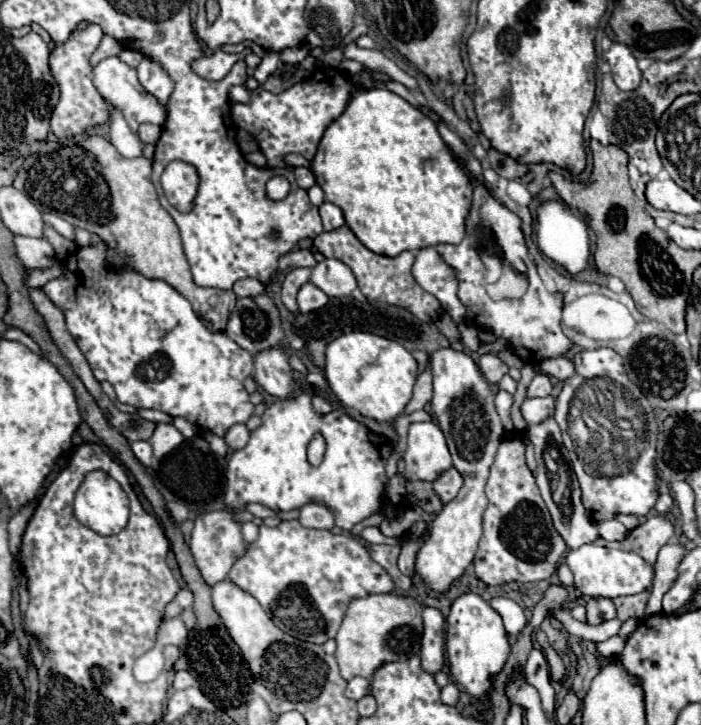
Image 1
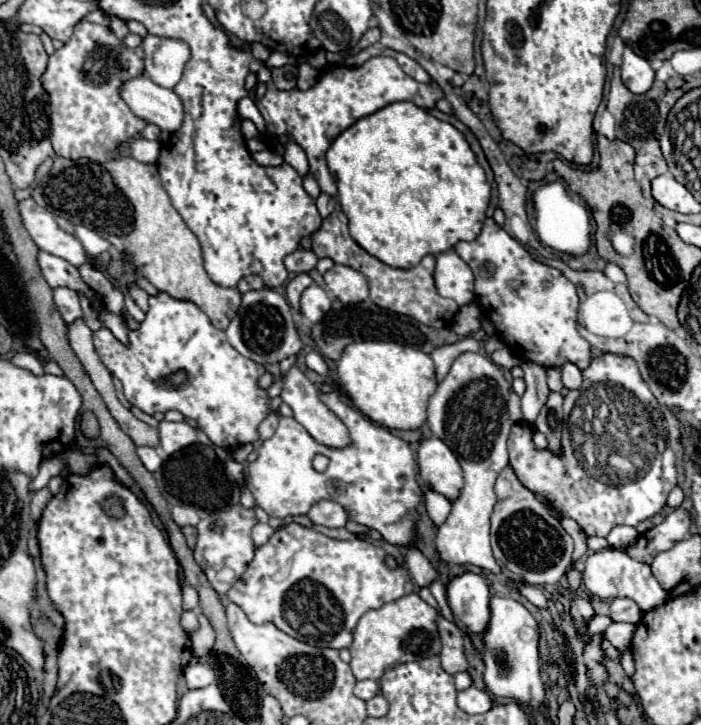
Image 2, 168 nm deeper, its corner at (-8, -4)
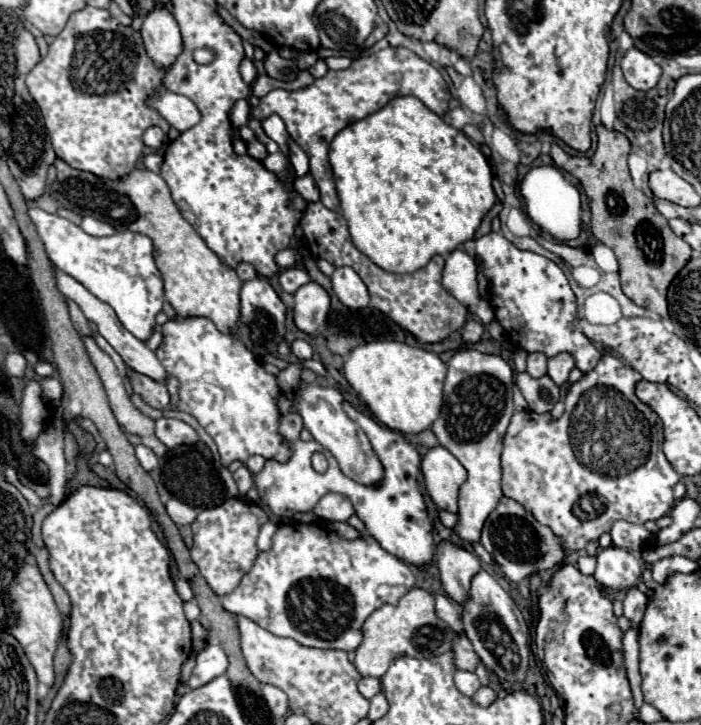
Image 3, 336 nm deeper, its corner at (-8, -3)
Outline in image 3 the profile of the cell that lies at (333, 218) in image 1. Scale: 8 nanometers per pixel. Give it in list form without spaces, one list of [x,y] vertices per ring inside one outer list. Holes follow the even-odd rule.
[[[311,175],[297,177],[293,185],[295,185],[295,189],[301,193],[303,199],[307,199],[307,201],[311,201],[311,203],[319,201],[319,189],[317,189],[317,185],[315,185],[315,181],[313,181]]]

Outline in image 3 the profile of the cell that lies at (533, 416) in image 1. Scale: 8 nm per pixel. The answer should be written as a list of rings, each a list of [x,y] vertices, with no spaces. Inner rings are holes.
[[[541,353],[527,355],[527,373],[535,379],[547,375],[547,357],[541,355]]]

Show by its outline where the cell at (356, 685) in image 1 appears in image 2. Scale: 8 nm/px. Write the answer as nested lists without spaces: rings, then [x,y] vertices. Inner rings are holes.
[[[361,680],[355,684],[355,696],[361,700],[369,700],[379,692],[379,682],[377,680]]]

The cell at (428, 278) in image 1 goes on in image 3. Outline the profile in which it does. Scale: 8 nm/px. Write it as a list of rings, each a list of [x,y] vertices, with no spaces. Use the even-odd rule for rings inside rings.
[[[455,249],[447,255],[443,267],[443,287],[465,307],[471,307],[475,315],[489,325],[493,319],[493,309],[487,299],[479,297],[477,291],[477,265],[463,249]]]

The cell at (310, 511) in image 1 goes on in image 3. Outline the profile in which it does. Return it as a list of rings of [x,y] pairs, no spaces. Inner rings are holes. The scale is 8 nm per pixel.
[[[327,493],[325,497],[319,499],[313,513],[325,521],[347,521],[355,511],[353,511],[353,505],[349,503],[349,499],[345,495]]]

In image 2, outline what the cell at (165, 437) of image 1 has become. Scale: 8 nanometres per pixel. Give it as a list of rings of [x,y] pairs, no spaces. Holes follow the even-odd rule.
[[[185,420],[183,422],[159,422],[159,436],[161,436],[161,448],[167,454],[173,454],[189,444],[197,442],[197,432],[193,426],[189,426]]]

